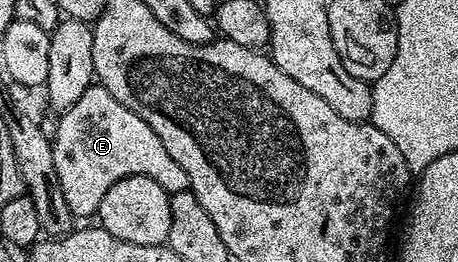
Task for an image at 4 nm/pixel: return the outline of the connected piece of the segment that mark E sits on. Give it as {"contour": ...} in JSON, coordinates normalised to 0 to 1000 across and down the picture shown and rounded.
{"contour":[[[218,317],[197,324],[155,412],[127,447],[133,450],[124,462],[124,511],[111,523],[120,653],[129,653],[129,714],[138,714],[138,760],[146,760],[162,832],[201,832],[216,775],[225,775],[225,744],[234,744],[260,683],[328,676],[373,744],[410,725],[408,653],[365,592],[365,561],[356,561],[347,515]]]}

